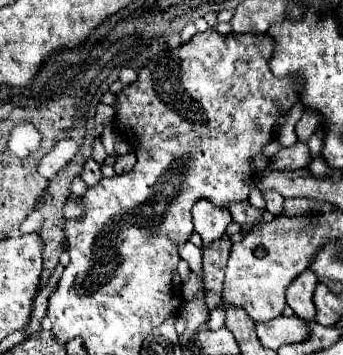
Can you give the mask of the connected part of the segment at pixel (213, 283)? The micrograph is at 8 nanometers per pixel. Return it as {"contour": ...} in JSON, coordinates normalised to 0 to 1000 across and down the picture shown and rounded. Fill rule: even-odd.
{"contour":[[[650,662],[638,679],[592,696],[592,758],[598,758],[598,854],[621,876],[644,859],[644,820],[650,820],[650,780],[656,746],[673,713],[673,679]]]}

